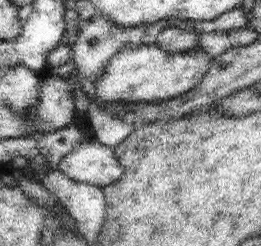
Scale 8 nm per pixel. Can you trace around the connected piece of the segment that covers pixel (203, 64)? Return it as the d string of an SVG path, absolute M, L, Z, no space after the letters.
M155 43L138 45L134 49L118 51L106 67L104 73L94 81L96 96L100 103L106 102L155 102L172 99L196 87L200 79L212 67L214 56L208 54L200 45L189 52L168 53Z

